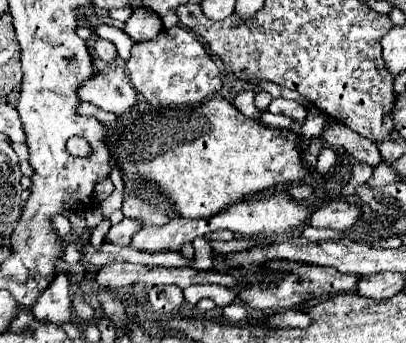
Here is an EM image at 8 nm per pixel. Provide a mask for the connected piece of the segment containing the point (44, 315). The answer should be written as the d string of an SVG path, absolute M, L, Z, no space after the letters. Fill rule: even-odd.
M56 271L54 281L46 291L38 297L38 301L30 307L32 315L40 321L52 321L52 323L66 323L66 319L72 317L72 301L68 295L68 277L64 271Z

